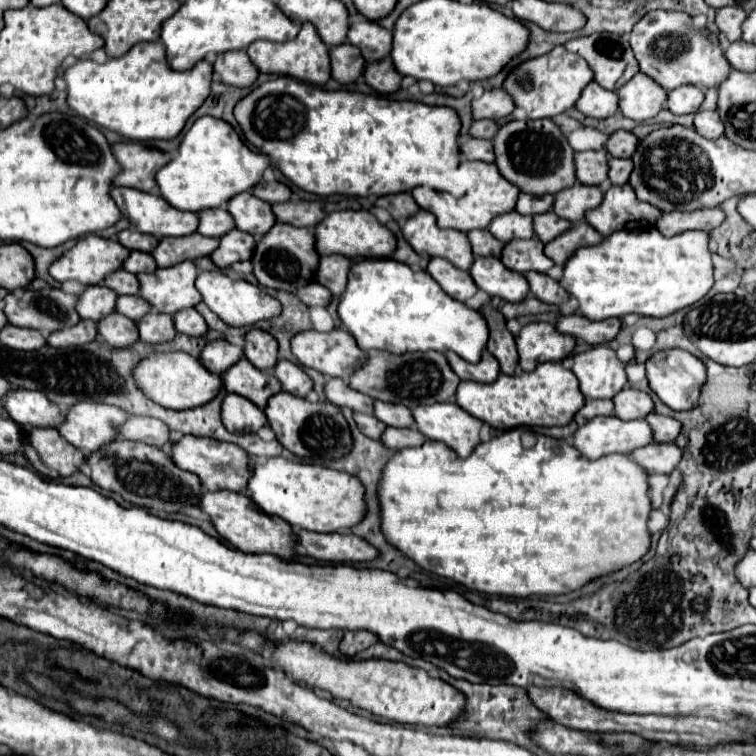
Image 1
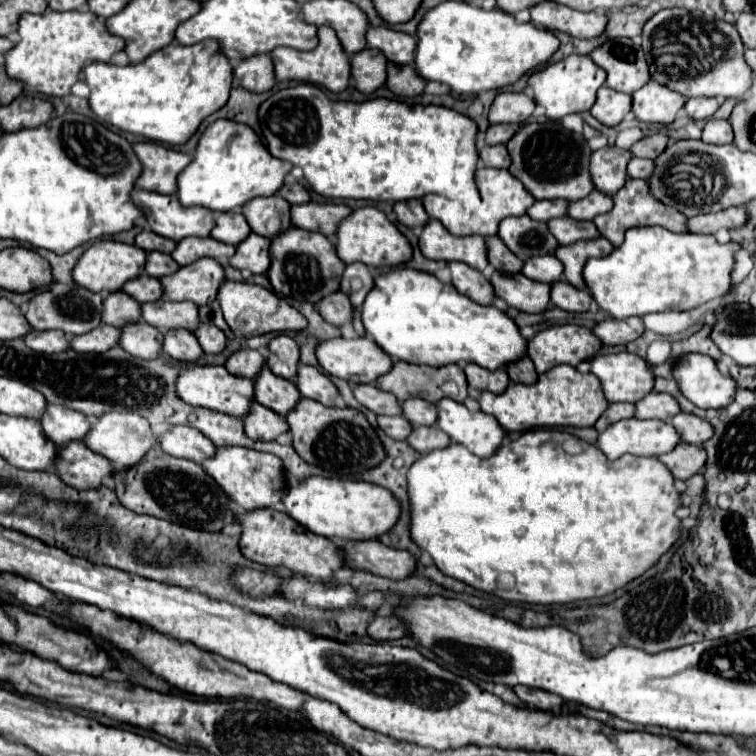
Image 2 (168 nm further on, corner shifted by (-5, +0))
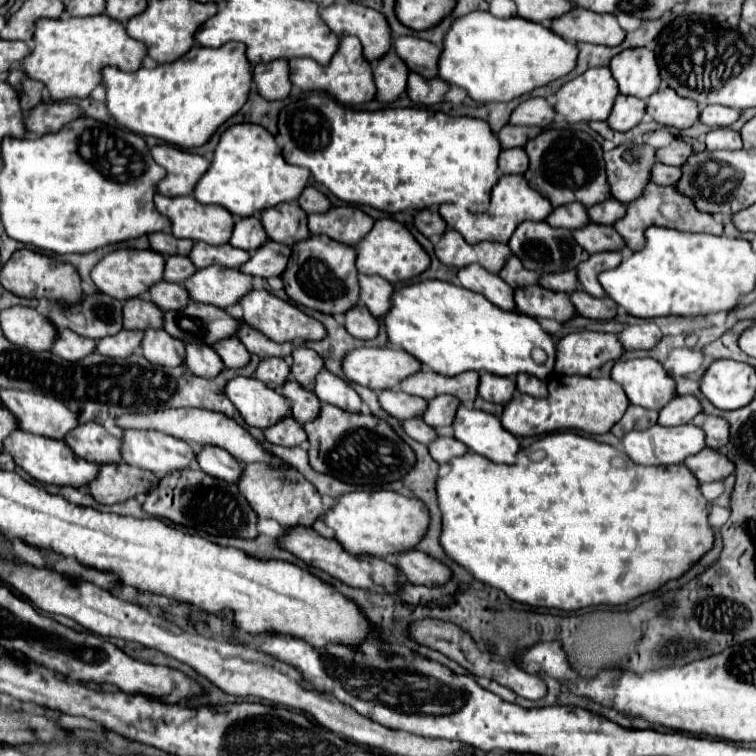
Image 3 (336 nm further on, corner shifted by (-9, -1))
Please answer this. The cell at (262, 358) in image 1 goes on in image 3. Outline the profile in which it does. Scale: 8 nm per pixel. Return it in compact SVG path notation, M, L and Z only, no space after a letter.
M298 346L292 350L292 360L294 362L292 362L290 372L296 378L296 382L308 390L314 390L316 372L320 372L324 368L324 362L320 360L320 356L306 346Z

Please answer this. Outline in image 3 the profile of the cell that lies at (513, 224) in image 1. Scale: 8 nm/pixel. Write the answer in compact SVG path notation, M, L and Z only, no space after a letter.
M522 222L522 224L518 224L518 228L512 234L508 246L520 258L524 268L534 270L538 274L574 270L576 264L580 264L580 260L584 260L584 256L588 256L588 252L582 250L572 240L572 230L568 230L568 228L552 228L546 222Z

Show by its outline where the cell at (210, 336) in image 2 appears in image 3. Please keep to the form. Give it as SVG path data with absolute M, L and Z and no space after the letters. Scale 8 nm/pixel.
M228 336L228 338L222 338L218 340L214 346L216 354L222 358L222 362L228 366L228 368L240 368L244 366L248 360L250 360L250 354L248 350L244 348L244 344L234 338L234 336Z

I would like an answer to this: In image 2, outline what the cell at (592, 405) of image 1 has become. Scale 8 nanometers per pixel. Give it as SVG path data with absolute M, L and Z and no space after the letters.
M610 403L610 407L604 411L604 415L596 421L596 429L604 431L608 425L616 423L618 419L632 419L632 417L634 417L632 403Z

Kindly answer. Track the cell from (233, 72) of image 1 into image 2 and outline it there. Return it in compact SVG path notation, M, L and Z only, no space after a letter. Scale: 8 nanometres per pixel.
M254 55L244 59L236 69L234 77L240 85L252 93L266 93L274 87L274 67L270 55Z

